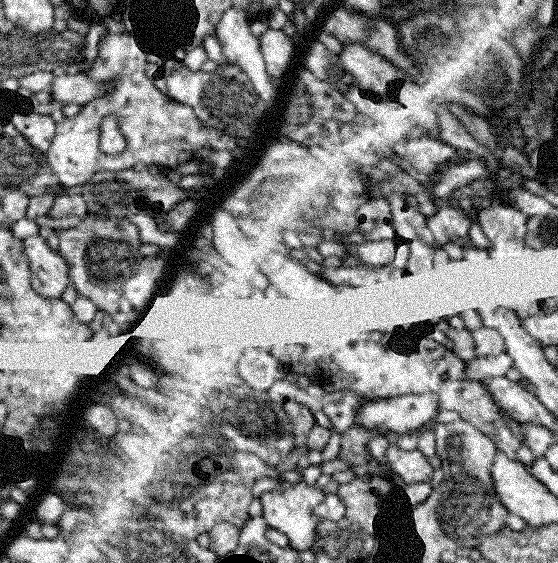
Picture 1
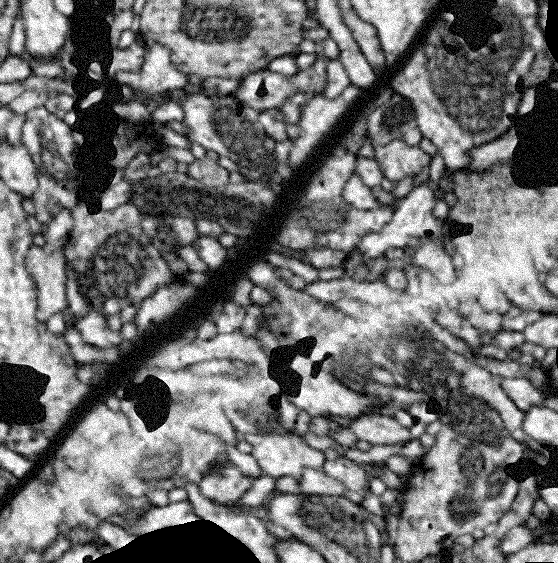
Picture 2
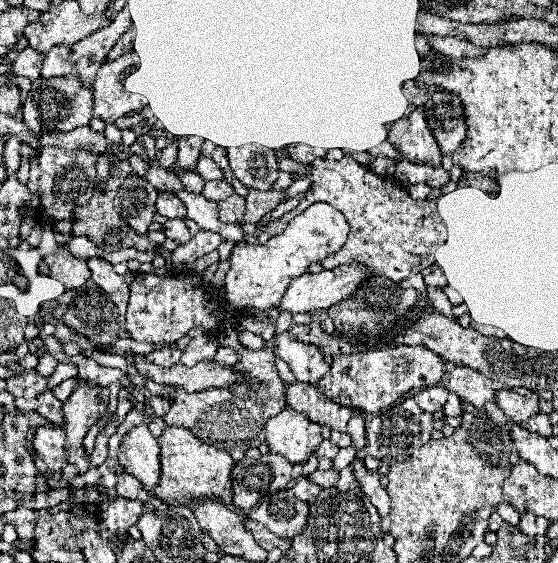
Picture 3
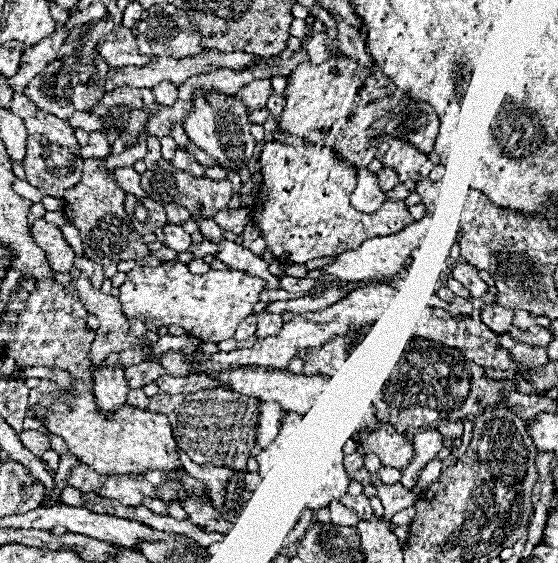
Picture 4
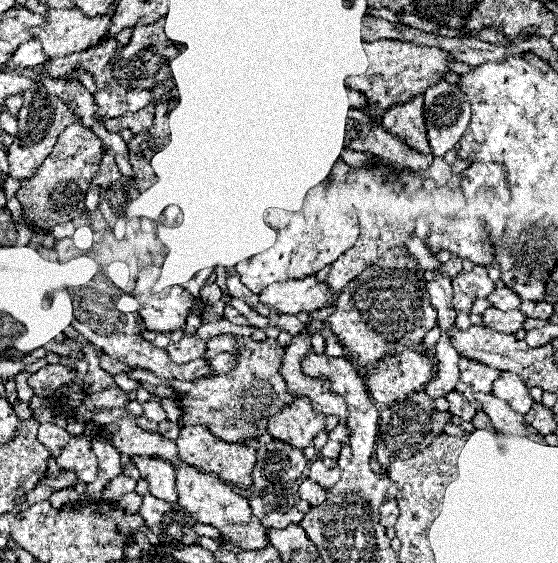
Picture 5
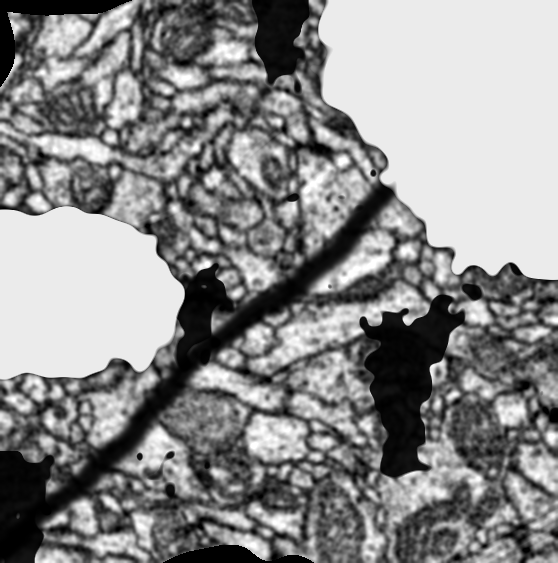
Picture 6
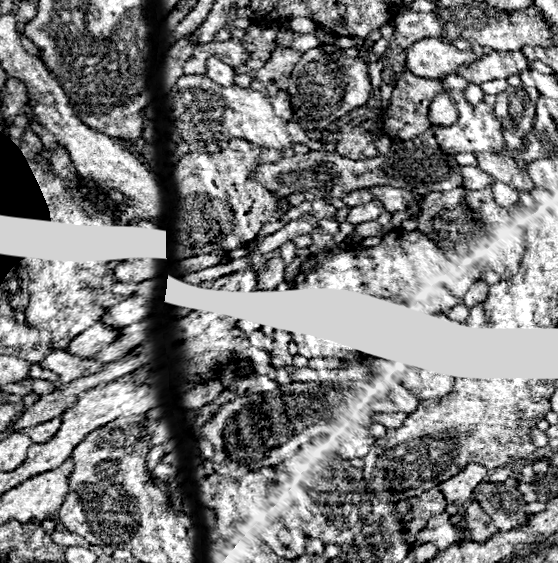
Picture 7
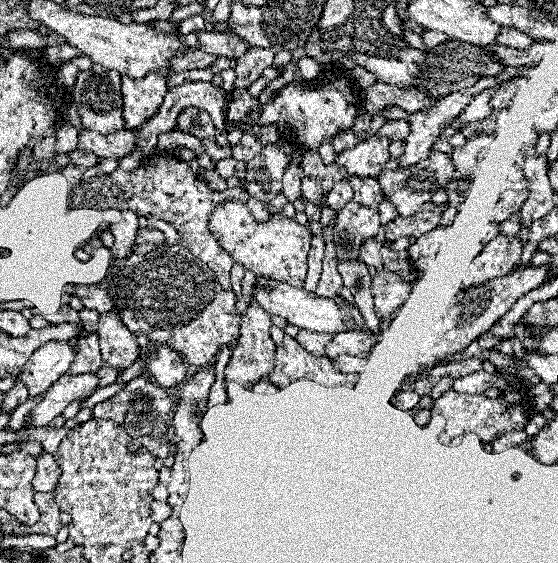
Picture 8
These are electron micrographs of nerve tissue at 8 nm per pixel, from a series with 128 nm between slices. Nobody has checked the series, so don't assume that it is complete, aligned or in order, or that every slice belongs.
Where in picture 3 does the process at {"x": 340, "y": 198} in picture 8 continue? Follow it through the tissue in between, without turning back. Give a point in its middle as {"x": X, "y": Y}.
{"x": 170, "y": 206}

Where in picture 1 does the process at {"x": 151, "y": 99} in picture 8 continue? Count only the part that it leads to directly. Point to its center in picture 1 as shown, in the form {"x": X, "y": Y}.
{"x": 426, "y": 153}

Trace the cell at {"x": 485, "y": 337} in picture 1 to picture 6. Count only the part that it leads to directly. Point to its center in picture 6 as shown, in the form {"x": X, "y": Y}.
{"x": 498, "y": 308}

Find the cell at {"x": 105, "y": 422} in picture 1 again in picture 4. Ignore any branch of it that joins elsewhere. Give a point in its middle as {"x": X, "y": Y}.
{"x": 148, "y": 373}

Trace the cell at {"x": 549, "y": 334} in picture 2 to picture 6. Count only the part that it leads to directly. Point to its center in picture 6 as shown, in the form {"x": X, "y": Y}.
{"x": 534, "y": 333}

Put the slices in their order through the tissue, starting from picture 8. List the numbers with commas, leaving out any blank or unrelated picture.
8, 5, 3, 6, 4, 2, 7, 1

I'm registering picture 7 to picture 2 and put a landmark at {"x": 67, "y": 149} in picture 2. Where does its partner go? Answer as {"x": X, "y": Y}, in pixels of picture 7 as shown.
{"x": 492, "y": 125}

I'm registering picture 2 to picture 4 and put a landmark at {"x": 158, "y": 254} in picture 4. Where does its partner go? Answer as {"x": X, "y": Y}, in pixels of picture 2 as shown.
{"x": 188, "y": 275}

